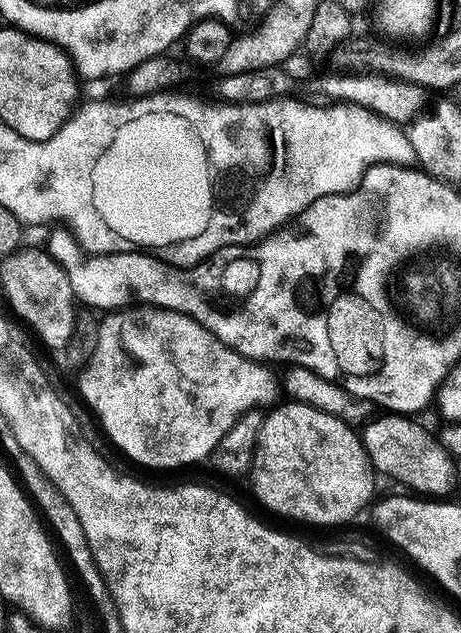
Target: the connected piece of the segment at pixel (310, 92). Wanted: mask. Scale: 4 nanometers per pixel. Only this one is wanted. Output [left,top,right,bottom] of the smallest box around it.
[303,72,425,126]

